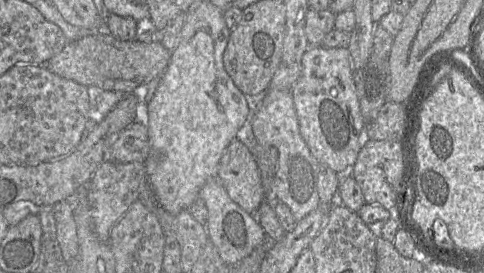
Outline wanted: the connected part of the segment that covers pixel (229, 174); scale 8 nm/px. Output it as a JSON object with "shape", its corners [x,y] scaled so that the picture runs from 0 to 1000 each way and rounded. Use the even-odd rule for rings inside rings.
{"shape":[[[494,505],[465,549],[448,652],[473,722],[512,784],[527,784],[548,736],[548,700],[527,575]]]}

